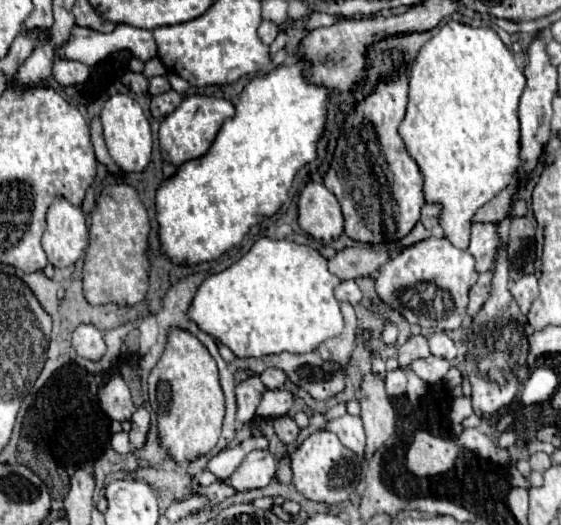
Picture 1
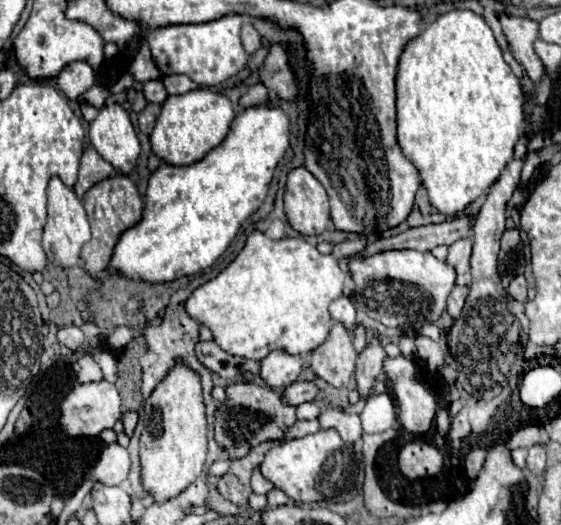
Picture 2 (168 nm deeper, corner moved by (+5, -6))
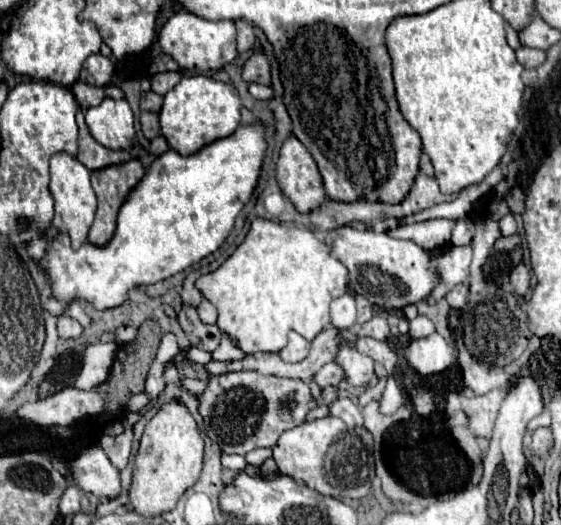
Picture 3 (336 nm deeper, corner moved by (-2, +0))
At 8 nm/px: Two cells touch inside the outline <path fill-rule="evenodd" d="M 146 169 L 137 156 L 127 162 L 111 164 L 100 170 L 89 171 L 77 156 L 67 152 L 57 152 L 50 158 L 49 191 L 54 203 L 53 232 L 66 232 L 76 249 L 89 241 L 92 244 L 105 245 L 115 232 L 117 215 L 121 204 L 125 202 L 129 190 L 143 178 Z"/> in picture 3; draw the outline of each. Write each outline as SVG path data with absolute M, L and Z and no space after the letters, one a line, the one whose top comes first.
M57 152L50 158L49 191L54 203L53 232L66 232L76 249L88 241L88 233L94 222L98 201L90 181L91 171L84 166L77 156L67 152Z
M135 155L127 160L127 162L111 164L111 166L105 166L105 168L100 168L100 170L91 171L90 181L98 201L98 207L94 222L88 233L89 242L97 245L105 245L111 240L117 226L119 208L125 202L129 190L134 188L137 182L143 178L145 172L146 169Z

